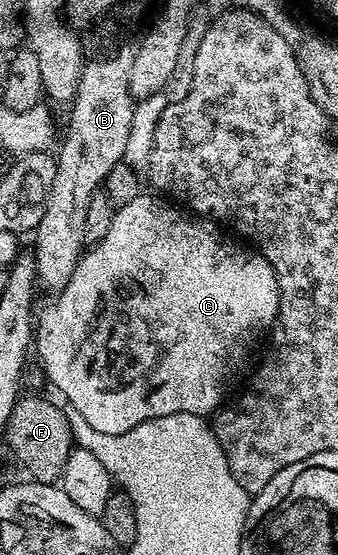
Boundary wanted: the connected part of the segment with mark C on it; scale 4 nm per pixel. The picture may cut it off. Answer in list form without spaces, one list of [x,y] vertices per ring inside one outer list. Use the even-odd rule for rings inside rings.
[[[137,196],[131,203],[114,212],[111,231],[107,231],[107,235],[103,235],[99,244],[92,246],[77,262],[69,282],[54,296],[57,298],[46,307],[45,314],[42,317],[40,314],[39,328],[35,333],[35,357],[41,360],[50,383],[73,404],[72,412],[74,414],[77,412],[76,416],[80,420],[91,423],[91,427],[101,429],[104,433],[129,431],[131,427],[147,419],[172,413],[186,413],[188,409],[207,409],[211,413],[217,406],[219,387],[223,387],[225,380],[233,374],[235,363],[241,362],[243,347],[256,344],[251,332],[267,329],[266,322],[273,318],[275,300],[281,296],[275,271],[260,253],[256,251],[248,253],[243,246],[228,241],[217,230],[219,225],[216,220],[206,219],[201,215],[190,216],[176,204],[157,197]]]

